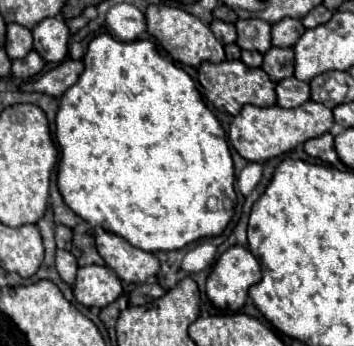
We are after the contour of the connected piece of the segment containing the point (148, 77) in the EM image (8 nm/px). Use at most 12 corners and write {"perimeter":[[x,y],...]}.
{"perimeter":[[91,39],[57,187],[143,251],[219,235],[225,131],[151,41]]}

